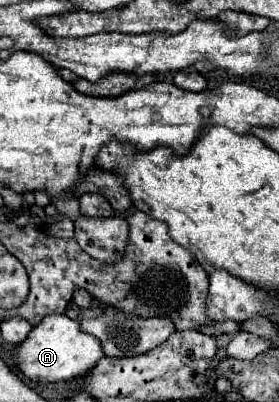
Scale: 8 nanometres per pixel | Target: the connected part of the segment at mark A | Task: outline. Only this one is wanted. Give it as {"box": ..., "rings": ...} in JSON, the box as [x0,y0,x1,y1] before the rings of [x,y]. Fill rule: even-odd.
{"box":[16,315,104,383],"rings":[[[48,315],[38,325],[32,327],[26,341],[22,341],[16,349],[16,361],[20,371],[32,379],[42,383],[54,381],[70,381],[86,375],[94,365],[104,357],[102,343],[96,341],[94,335],[82,333],[78,321],[72,321],[66,315]]]}

